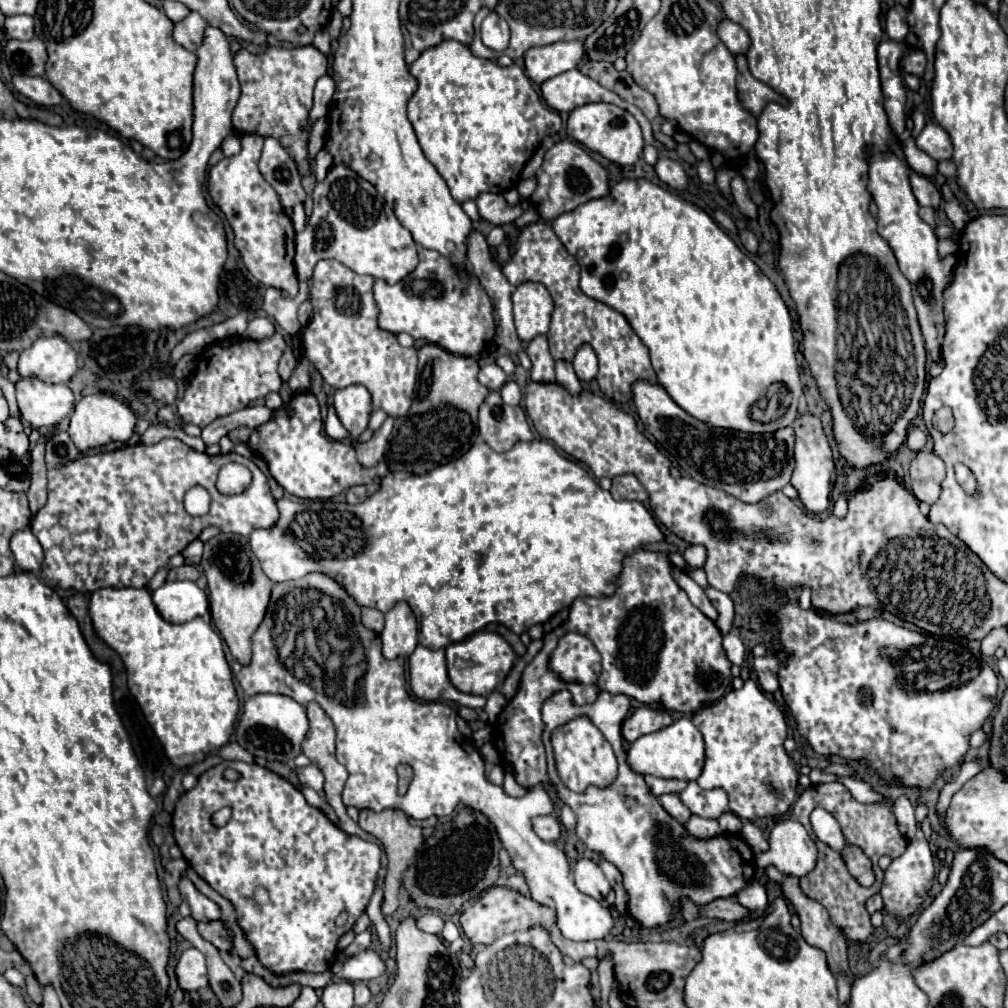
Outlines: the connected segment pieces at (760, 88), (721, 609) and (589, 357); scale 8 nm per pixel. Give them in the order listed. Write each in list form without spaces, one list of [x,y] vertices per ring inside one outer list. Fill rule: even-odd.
[[[736,56],[736,64],[738,64],[738,78],[736,78],[736,90],[738,90],[738,98],[742,102],[742,106],[758,116],[762,112],[762,108],[774,100],[774,90],[766,84],[762,84],[760,80],[754,80],[754,76],[748,70],[746,58],[744,56]]]
[[[708,588],[706,596],[714,604],[714,608],[718,610],[716,626],[720,628],[722,634],[728,634],[730,628],[732,628],[732,622],[734,622],[734,602],[732,602],[732,598],[728,594],[716,590],[716,588]]]
[[[588,344],[580,346],[580,350],[578,350],[578,354],[576,354],[572,364],[574,364],[574,372],[576,372],[578,380],[582,380],[586,384],[590,380],[594,380],[596,374],[598,374],[598,360],[596,360],[594,350]]]

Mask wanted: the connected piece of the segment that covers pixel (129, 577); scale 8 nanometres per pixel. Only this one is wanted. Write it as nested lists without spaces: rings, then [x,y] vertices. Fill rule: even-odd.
[[[164,438],[154,446],[146,446],[146,444],[124,446],[114,452],[84,456],[62,468],[48,470],[48,502],[32,518],[30,528],[32,528],[32,534],[38,538],[38,542],[42,544],[44,556],[46,556],[40,570],[42,582],[50,588],[60,586],[64,590],[94,592],[106,586],[144,588],[148,580],[156,574],[156,570],[166,566],[166,562],[174,554],[180,554],[192,540],[196,540],[206,526],[216,526],[222,532],[250,536],[250,532],[258,528],[272,528],[276,522],[278,522],[276,500],[270,494],[266,476],[252,460],[236,452],[208,456],[206,452],[196,452],[188,448],[176,438]],[[228,462],[244,464],[252,472],[252,484],[246,488],[246,492],[238,496],[224,496],[216,490],[218,470]],[[192,486],[204,486],[212,496],[210,512],[206,516],[194,518],[184,510],[184,494]]]

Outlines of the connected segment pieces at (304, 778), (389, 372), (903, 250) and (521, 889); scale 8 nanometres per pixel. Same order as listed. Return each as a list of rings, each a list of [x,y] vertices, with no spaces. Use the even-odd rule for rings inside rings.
[[[310,764],[310,766],[306,766],[306,768],[298,768],[296,774],[298,774],[298,778],[300,778],[300,782],[302,782],[304,786],[310,786],[310,788],[314,788],[318,794],[322,794],[324,776],[322,776],[322,772],[320,772],[320,768],[318,768],[316,764]]]
[[[320,260],[312,278],[314,316],[302,328],[304,358],[298,362],[290,388],[294,394],[310,390],[310,372],[316,368],[334,388],[362,384],[372,396],[372,410],[384,410],[392,418],[406,416],[414,398],[418,356],[414,348],[398,344],[392,332],[378,328],[378,306],[372,294],[372,276],[360,276],[338,260]]]
[[[866,146],[866,160],[868,160],[868,188],[870,194],[878,206],[878,234],[890,244],[890,248],[896,254],[900,272],[910,280],[912,284],[912,296],[914,306],[918,310],[918,322],[924,334],[924,342],[928,348],[928,354],[934,362],[944,366],[940,348],[944,340],[944,300],[942,292],[950,284],[950,276],[956,264],[954,256],[946,256],[944,260],[938,256],[938,238],[934,230],[918,216],[918,202],[914,200],[910,182],[908,182],[908,166],[902,158],[898,158],[894,152],[872,152],[870,146]]]
[[[512,874],[512,876],[508,878],[508,888],[510,888],[512,892],[522,894],[522,896],[528,896],[528,894],[530,894],[530,892],[528,892],[528,884],[526,884],[526,880],[522,878],[522,874]]]

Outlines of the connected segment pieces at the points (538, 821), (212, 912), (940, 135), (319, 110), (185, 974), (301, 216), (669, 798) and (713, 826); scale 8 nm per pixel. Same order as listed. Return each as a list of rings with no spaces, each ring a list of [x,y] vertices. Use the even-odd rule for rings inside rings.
[[[538,816],[534,818],[534,832],[544,842],[556,842],[560,838],[560,822],[554,816]]]
[[[182,876],[182,880],[180,880],[180,892],[188,900],[188,904],[192,908],[192,916],[198,922],[210,922],[210,920],[220,920],[222,918],[220,906],[216,902],[212,902],[210,898],[206,898],[202,892],[198,892],[186,876]]]
[[[926,124],[926,128],[916,138],[916,146],[936,162],[952,160],[952,140],[938,124]]]
[[[324,74],[318,82],[316,82],[316,88],[314,88],[314,106],[312,106],[312,114],[308,118],[308,126],[306,128],[312,128],[312,124],[324,116],[328,112],[328,104],[332,100],[332,94],[334,94],[334,80]]]
[[[188,948],[186,952],[182,952],[178,966],[176,966],[176,976],[180,980],[180,988],[188,992],[208,986],[204,954],[196,948]]]
[[[296,204],[296,206],[294,206],[294,216],[292,216],[292,222],[294,222],[294,230],[296,230],[296,232],[302,232],[302,230],[304,230],[304,224],[306,224],[304,204]]]
[[[666,794],[666,796],[660,796],[660,802],[662,802],[662,806],[666,808],[666,812],[668,812],[670,816],[674,816],[680,824],[686,824],[686,820],[692,816],[692,812],[680,802],[678,794]]]
[[[692,816],[686,824],[686,830],[696,838],[712,838],[712,836],[722,834],[718,820],[710,820],[710,818],[702,818],[702,816]]]

